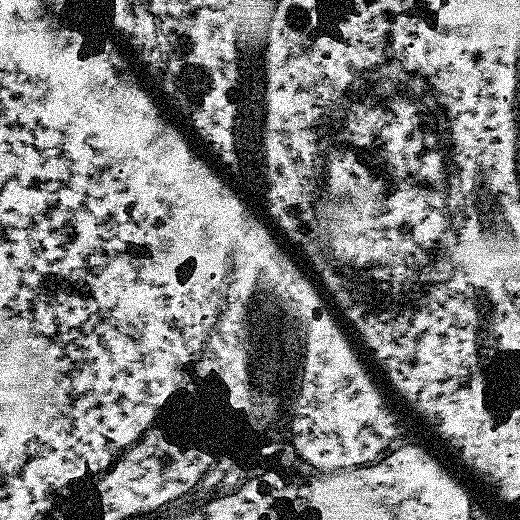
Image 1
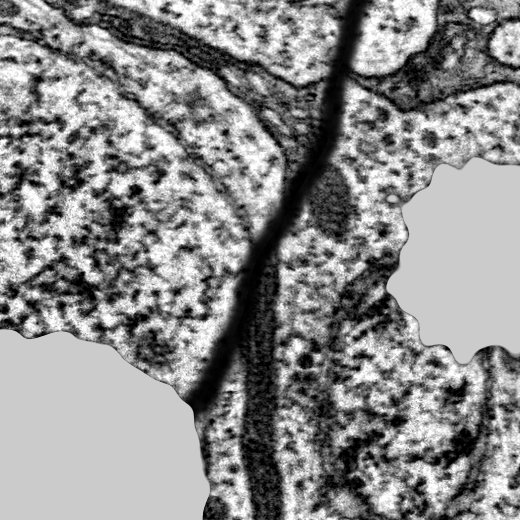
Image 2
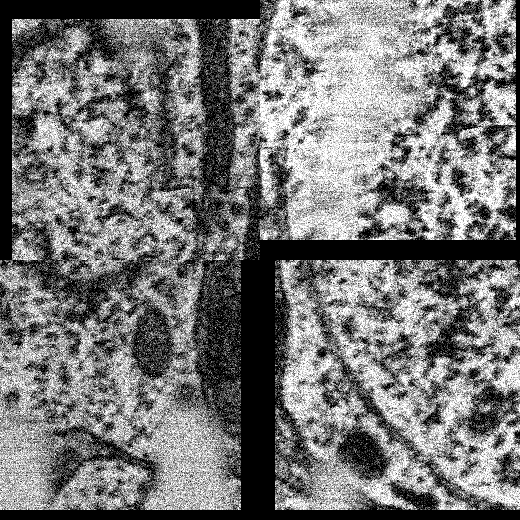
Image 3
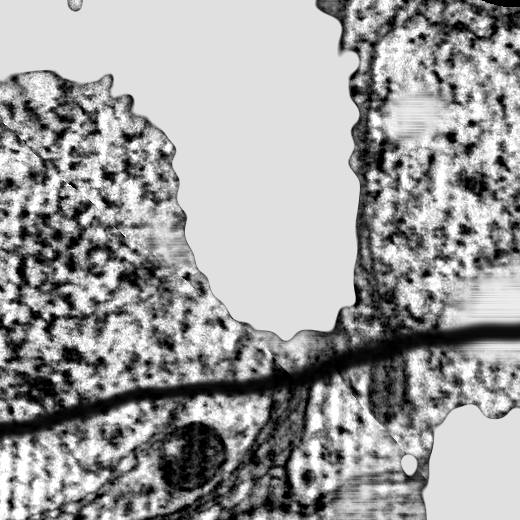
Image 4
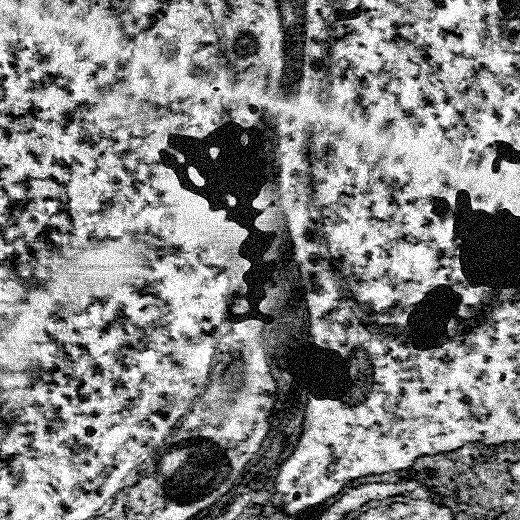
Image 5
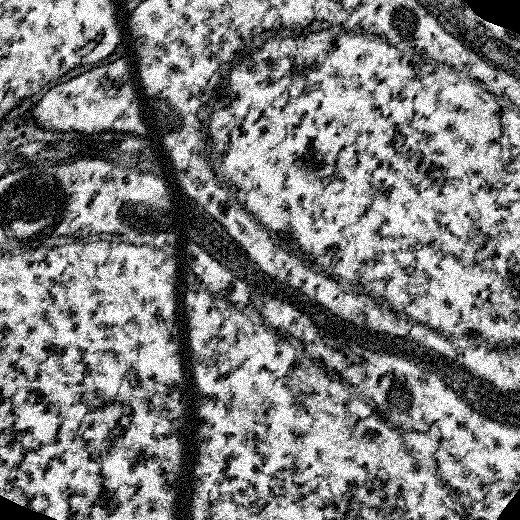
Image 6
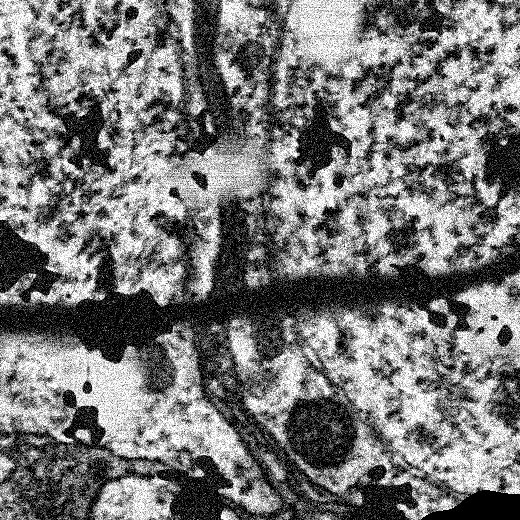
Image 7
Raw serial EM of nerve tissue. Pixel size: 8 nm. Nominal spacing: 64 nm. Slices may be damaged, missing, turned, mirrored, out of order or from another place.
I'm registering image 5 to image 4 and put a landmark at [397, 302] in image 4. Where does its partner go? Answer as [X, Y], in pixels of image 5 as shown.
[353, 241]

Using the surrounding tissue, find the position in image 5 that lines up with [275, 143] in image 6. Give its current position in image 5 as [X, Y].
[390, 269]

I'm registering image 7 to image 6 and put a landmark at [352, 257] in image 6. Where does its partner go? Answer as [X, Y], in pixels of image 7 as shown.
[159, 166]

